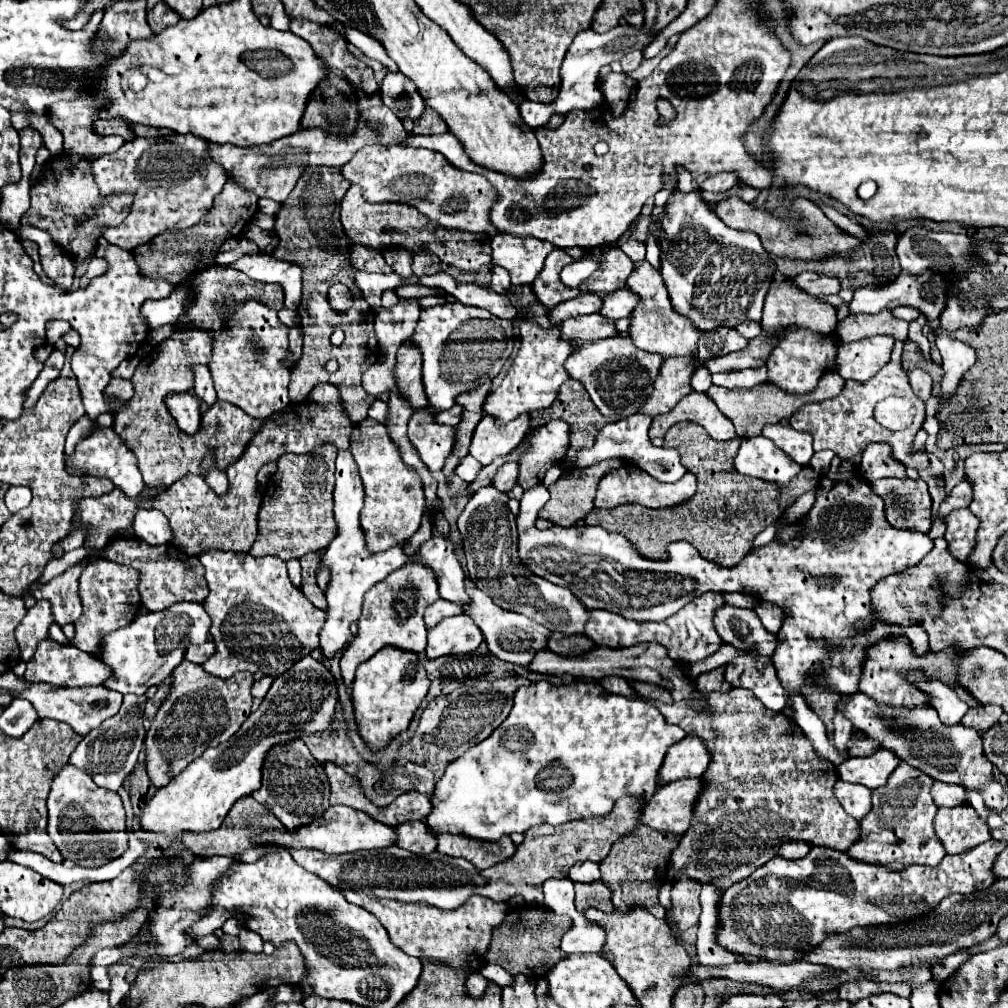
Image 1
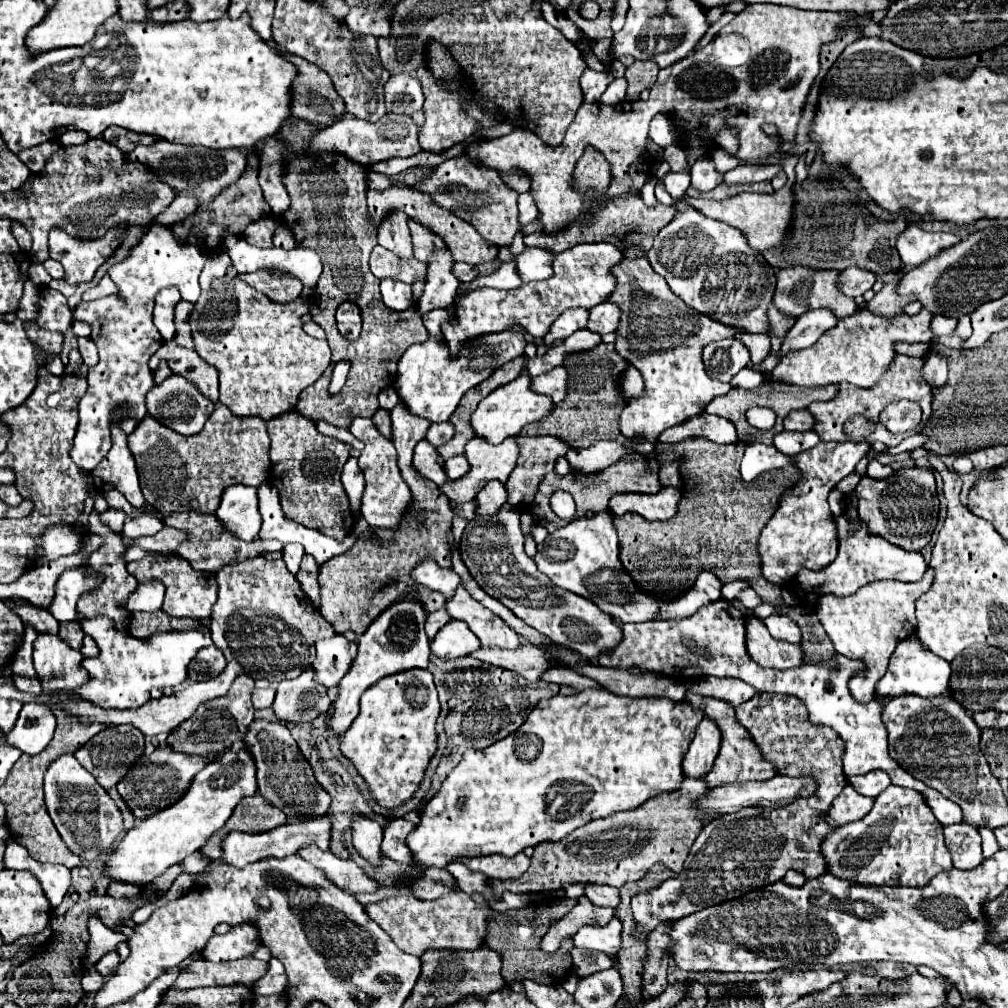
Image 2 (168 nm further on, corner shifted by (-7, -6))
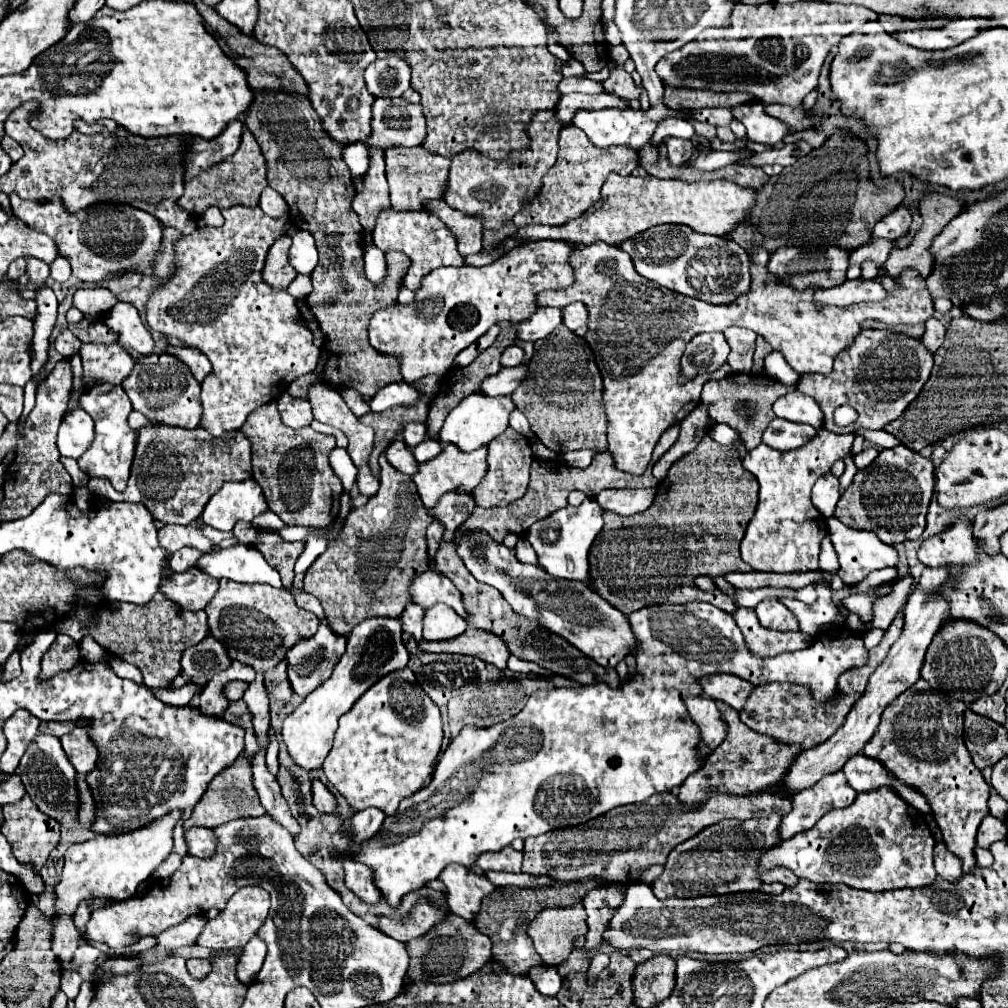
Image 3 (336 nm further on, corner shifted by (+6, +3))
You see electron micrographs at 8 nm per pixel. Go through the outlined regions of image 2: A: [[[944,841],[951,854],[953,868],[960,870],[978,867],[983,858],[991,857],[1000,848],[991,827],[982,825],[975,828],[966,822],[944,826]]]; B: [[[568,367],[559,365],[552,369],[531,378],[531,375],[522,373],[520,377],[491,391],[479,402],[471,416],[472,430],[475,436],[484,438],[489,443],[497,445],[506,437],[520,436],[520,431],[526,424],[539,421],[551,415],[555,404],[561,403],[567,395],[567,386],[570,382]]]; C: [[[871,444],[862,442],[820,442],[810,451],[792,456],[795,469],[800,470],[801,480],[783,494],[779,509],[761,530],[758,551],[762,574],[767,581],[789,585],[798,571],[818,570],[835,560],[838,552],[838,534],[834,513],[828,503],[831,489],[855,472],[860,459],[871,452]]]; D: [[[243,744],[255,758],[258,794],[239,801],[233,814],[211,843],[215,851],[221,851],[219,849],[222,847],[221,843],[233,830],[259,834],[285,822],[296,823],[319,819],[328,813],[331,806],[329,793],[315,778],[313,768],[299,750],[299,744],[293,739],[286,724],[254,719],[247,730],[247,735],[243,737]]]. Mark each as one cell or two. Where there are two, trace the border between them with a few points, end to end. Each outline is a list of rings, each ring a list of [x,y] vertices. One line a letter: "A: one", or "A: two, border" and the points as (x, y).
A: two, border (978, 828), (981, 843), (983, 857)
B: two, border (532, 378), (530, 380), (530, 387), (536, 392), (545, 394), (554, 404)
C: one
D: two, border (258, 794), (278, 808), (284, 814), (287, 821)

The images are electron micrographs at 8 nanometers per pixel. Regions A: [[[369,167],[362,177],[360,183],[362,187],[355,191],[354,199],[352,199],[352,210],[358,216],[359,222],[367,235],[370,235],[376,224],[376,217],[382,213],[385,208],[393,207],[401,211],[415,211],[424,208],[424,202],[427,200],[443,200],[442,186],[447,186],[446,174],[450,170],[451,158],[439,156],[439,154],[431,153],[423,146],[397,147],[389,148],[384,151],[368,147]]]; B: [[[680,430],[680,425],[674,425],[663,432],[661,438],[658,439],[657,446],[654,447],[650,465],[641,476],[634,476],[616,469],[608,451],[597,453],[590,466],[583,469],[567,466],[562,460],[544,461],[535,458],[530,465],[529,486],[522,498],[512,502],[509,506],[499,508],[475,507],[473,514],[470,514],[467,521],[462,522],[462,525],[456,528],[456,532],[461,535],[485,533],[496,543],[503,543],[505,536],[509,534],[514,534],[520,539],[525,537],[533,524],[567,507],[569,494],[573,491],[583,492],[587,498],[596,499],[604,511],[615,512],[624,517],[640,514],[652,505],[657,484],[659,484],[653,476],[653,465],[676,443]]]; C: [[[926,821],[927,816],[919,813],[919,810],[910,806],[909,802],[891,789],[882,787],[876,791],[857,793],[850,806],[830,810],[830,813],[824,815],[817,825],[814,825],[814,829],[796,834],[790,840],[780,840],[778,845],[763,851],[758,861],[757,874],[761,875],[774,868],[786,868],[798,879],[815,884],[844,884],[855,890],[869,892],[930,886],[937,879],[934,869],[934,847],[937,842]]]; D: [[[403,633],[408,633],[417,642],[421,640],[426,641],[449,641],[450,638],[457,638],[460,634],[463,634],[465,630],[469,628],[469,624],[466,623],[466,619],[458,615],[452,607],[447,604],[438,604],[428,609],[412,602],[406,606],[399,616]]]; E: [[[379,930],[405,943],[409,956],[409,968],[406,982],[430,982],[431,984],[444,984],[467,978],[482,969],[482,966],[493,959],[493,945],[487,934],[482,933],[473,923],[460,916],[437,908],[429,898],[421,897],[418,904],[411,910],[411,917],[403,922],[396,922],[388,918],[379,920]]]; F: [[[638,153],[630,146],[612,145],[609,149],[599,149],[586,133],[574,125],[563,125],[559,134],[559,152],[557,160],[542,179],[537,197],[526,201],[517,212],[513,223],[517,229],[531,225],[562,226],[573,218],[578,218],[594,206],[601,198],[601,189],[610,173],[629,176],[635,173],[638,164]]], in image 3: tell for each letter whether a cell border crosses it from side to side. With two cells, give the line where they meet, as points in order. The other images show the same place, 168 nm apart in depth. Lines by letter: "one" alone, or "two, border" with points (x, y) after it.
A: two, border (385, 151), (384, 174), (392, 205)
B: two, border (655, 489), (653, 487), (604, 488), (595, 498)
C: one
D: two, border (424, 608), (422, 617), (423, 638)
E: two, border (449, 914), (422, 935), (413, 937), (405, 943)
F: one

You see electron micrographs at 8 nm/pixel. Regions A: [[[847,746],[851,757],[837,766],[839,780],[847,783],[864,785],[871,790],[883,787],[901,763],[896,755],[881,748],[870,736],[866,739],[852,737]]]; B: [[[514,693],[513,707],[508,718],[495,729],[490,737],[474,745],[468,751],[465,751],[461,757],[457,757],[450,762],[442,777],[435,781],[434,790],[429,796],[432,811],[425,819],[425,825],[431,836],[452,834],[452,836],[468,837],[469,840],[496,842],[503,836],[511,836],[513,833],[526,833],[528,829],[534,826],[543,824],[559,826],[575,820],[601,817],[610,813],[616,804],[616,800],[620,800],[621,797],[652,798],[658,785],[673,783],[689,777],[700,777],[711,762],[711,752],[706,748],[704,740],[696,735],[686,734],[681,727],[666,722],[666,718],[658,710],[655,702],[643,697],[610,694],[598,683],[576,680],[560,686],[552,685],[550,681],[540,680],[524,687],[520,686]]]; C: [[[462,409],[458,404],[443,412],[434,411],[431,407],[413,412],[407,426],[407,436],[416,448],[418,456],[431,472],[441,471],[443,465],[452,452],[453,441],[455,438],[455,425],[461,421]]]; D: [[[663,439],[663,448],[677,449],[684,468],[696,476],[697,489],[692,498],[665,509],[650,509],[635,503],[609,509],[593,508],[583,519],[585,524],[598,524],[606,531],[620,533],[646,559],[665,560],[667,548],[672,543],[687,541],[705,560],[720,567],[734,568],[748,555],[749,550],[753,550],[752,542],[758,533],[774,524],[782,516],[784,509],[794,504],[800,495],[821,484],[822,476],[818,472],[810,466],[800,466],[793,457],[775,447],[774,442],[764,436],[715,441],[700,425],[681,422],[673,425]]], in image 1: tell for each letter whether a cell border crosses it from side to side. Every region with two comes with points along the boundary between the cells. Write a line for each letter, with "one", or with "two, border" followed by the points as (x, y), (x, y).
A: two, border (881, 748), (869, 755), (851, 757)
B: two, border (686, 735), (667, 750), (657, 772), (656, 781), (658, 784)
C: two, border (436, 411), (434, 419), (437, 423), (454, 427)
D: two, border (742, 438), (733, 459), (734, 468), (741, 474), (766, 481), (788, 483), (801, 466)

